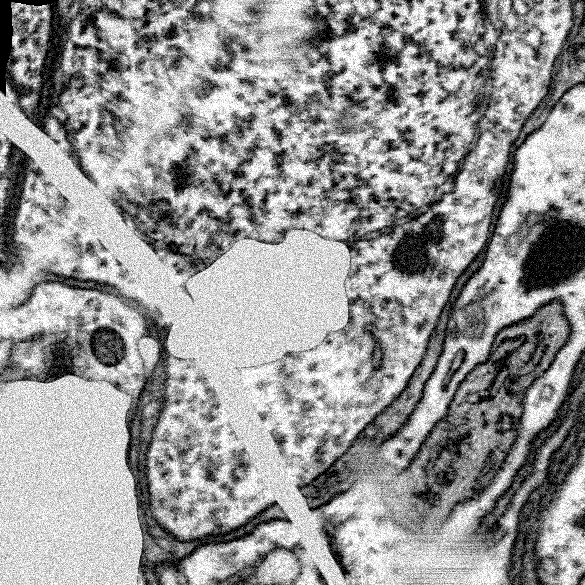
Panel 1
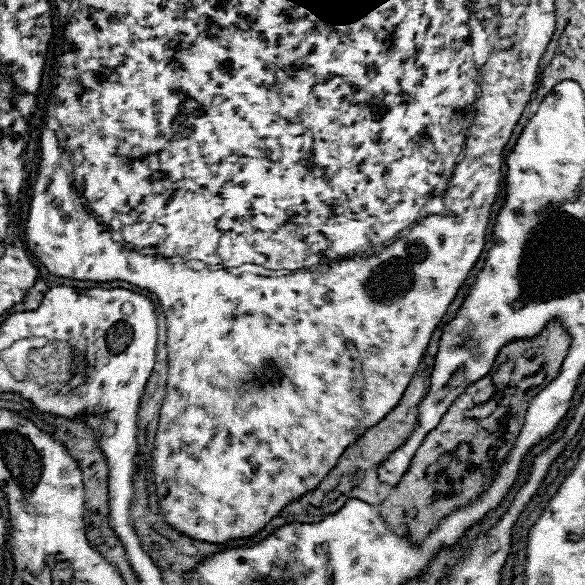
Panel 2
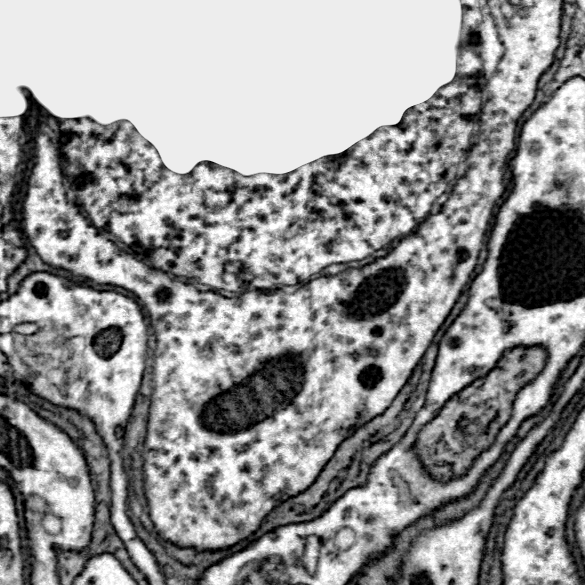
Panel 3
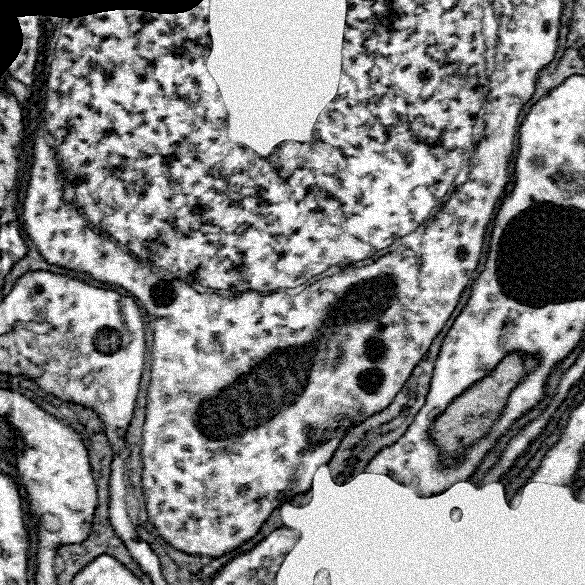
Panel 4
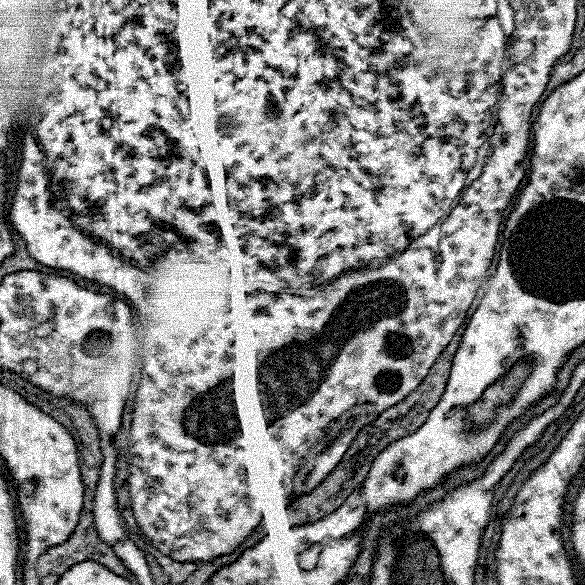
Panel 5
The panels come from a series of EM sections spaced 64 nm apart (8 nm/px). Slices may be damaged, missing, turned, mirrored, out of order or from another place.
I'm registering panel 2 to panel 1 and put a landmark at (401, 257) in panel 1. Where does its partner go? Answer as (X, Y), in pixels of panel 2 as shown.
(382, 277)

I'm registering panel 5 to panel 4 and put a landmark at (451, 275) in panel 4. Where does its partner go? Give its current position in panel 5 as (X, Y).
(467, 271)

